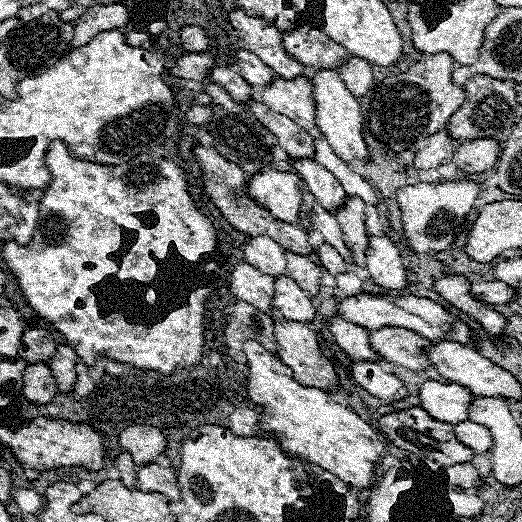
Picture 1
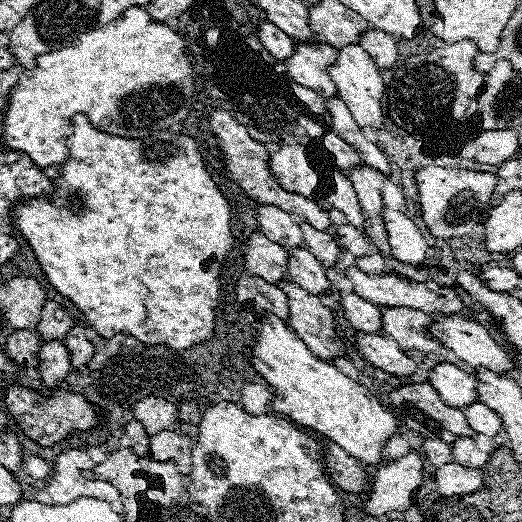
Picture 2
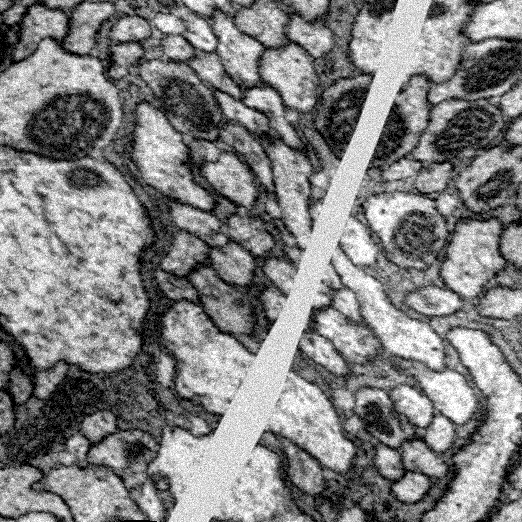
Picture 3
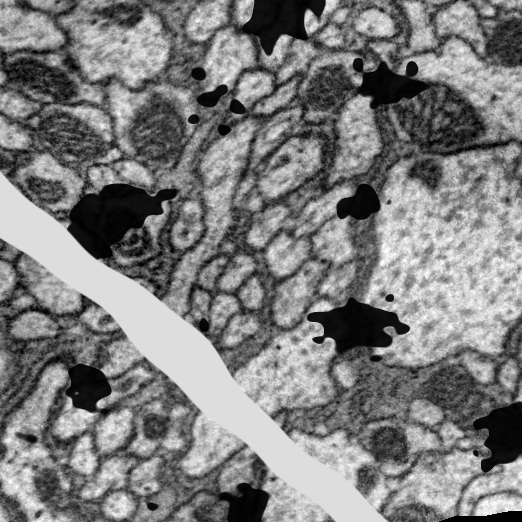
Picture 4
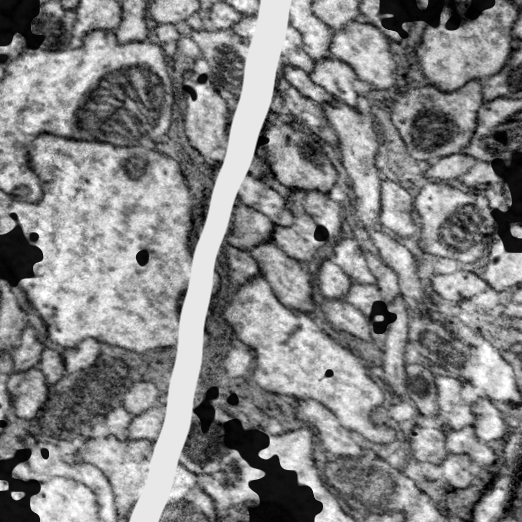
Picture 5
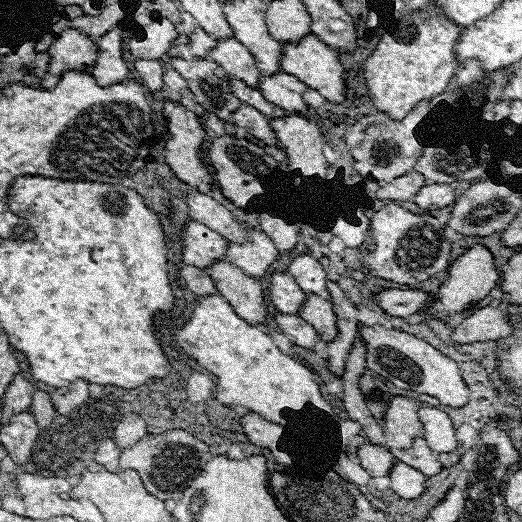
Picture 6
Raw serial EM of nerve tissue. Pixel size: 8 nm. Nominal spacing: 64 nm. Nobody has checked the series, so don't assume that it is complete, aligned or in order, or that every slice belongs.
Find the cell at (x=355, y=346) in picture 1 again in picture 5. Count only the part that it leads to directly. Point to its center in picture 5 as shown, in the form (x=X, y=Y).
(x=333, y=282)

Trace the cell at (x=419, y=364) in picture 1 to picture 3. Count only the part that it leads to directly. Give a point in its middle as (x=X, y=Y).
(x=354, y=342)

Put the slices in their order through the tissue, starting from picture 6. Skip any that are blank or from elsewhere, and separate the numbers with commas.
6, 5, 4, 3, 2, 1

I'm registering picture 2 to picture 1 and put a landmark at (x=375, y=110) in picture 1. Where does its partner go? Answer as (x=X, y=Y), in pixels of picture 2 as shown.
(x=404, y=93)

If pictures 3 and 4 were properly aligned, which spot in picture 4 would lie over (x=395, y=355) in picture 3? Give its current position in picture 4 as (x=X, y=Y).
(x=124, y=376)

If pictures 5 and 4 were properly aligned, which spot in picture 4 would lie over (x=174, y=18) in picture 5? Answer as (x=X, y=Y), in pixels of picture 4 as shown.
(x=385, y=33)

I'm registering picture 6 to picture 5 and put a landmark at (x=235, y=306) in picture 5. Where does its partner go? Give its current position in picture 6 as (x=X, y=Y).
(x=202, y=333)

